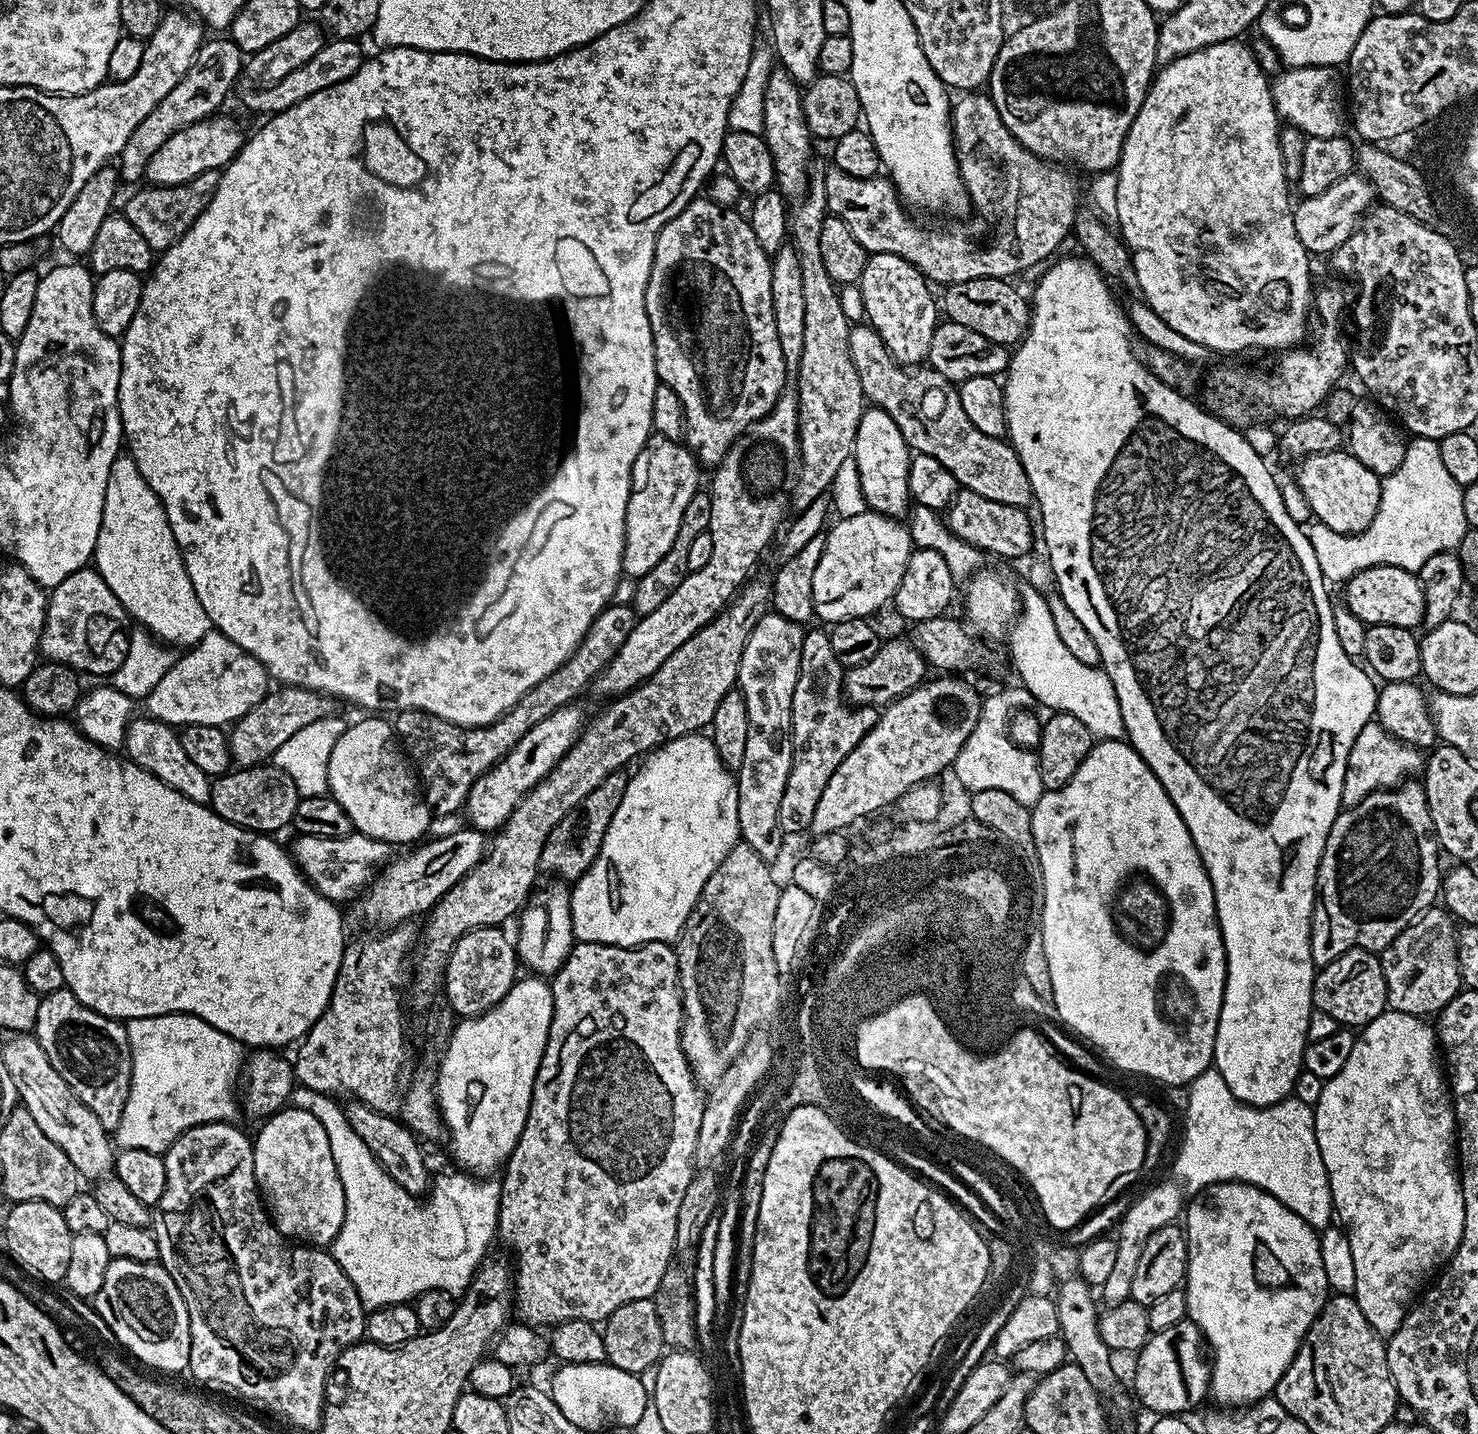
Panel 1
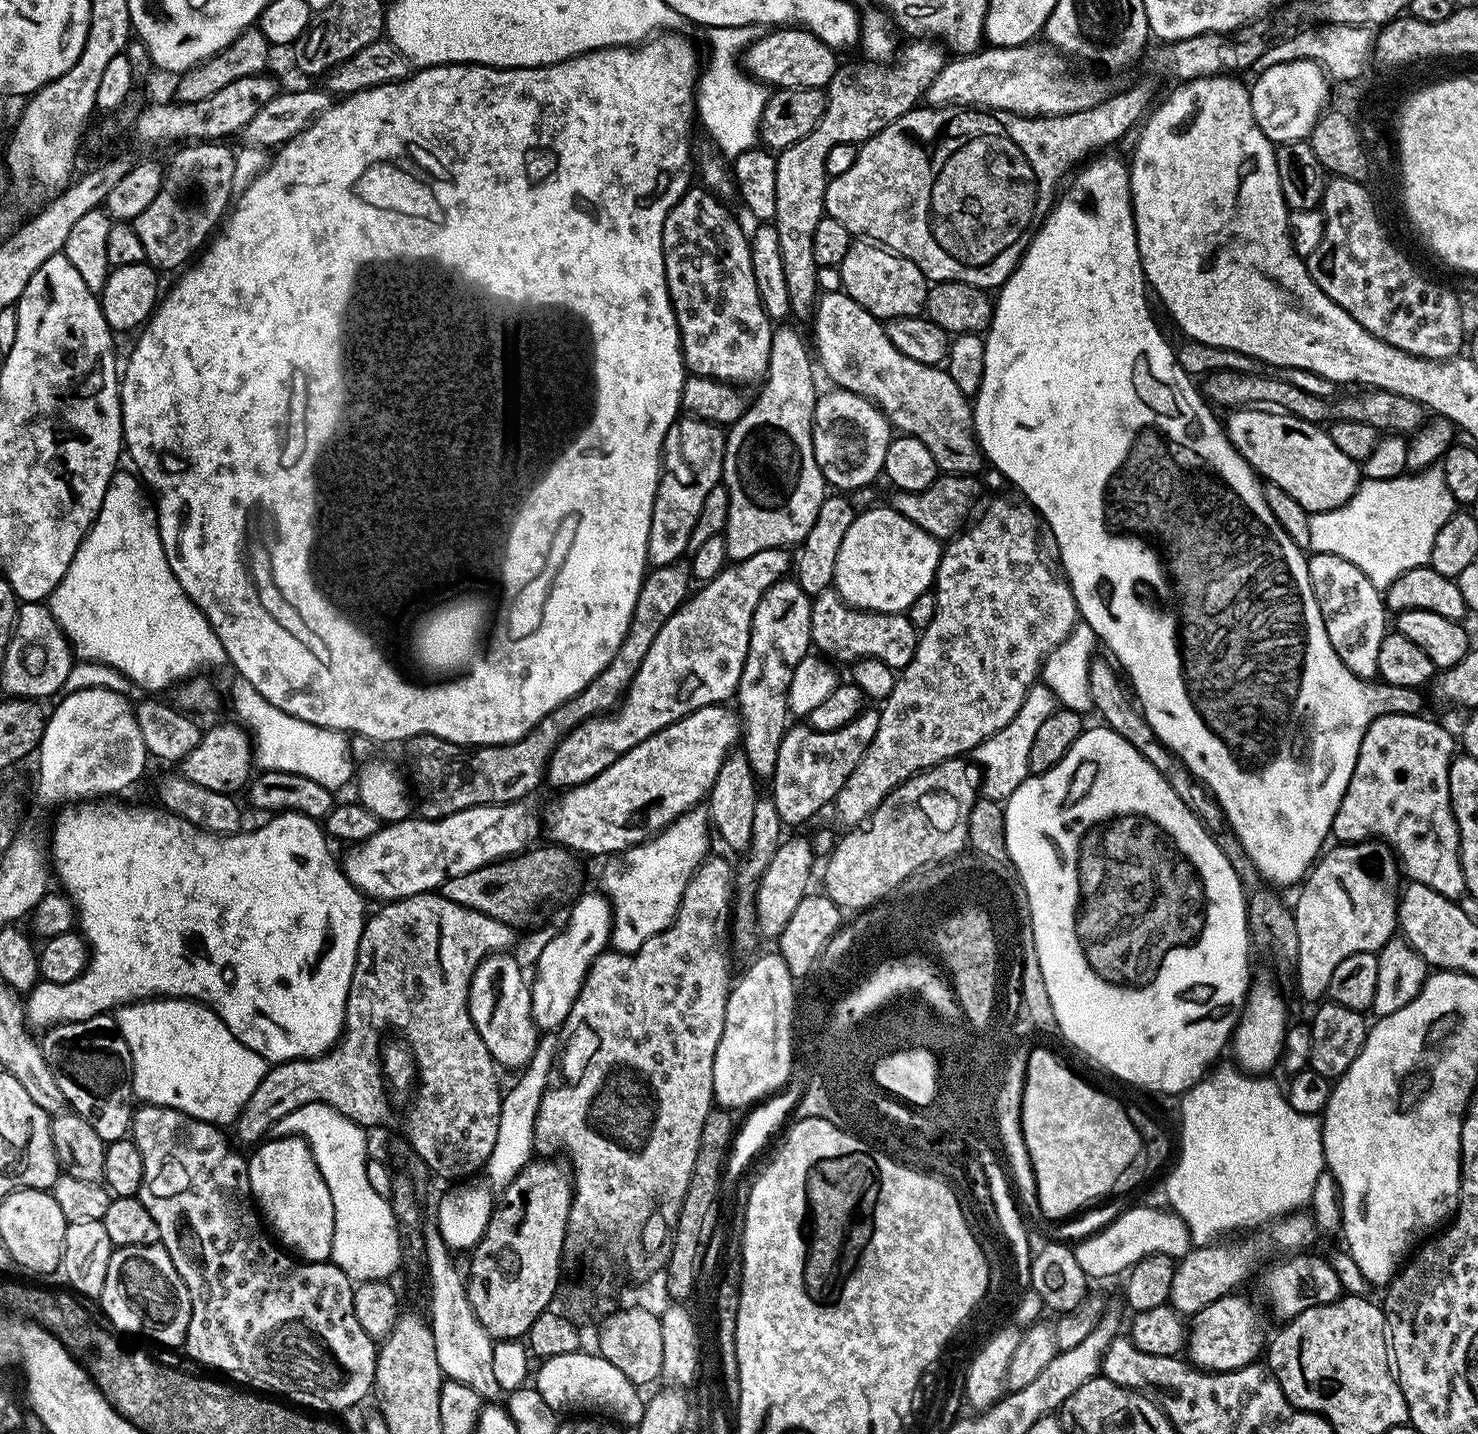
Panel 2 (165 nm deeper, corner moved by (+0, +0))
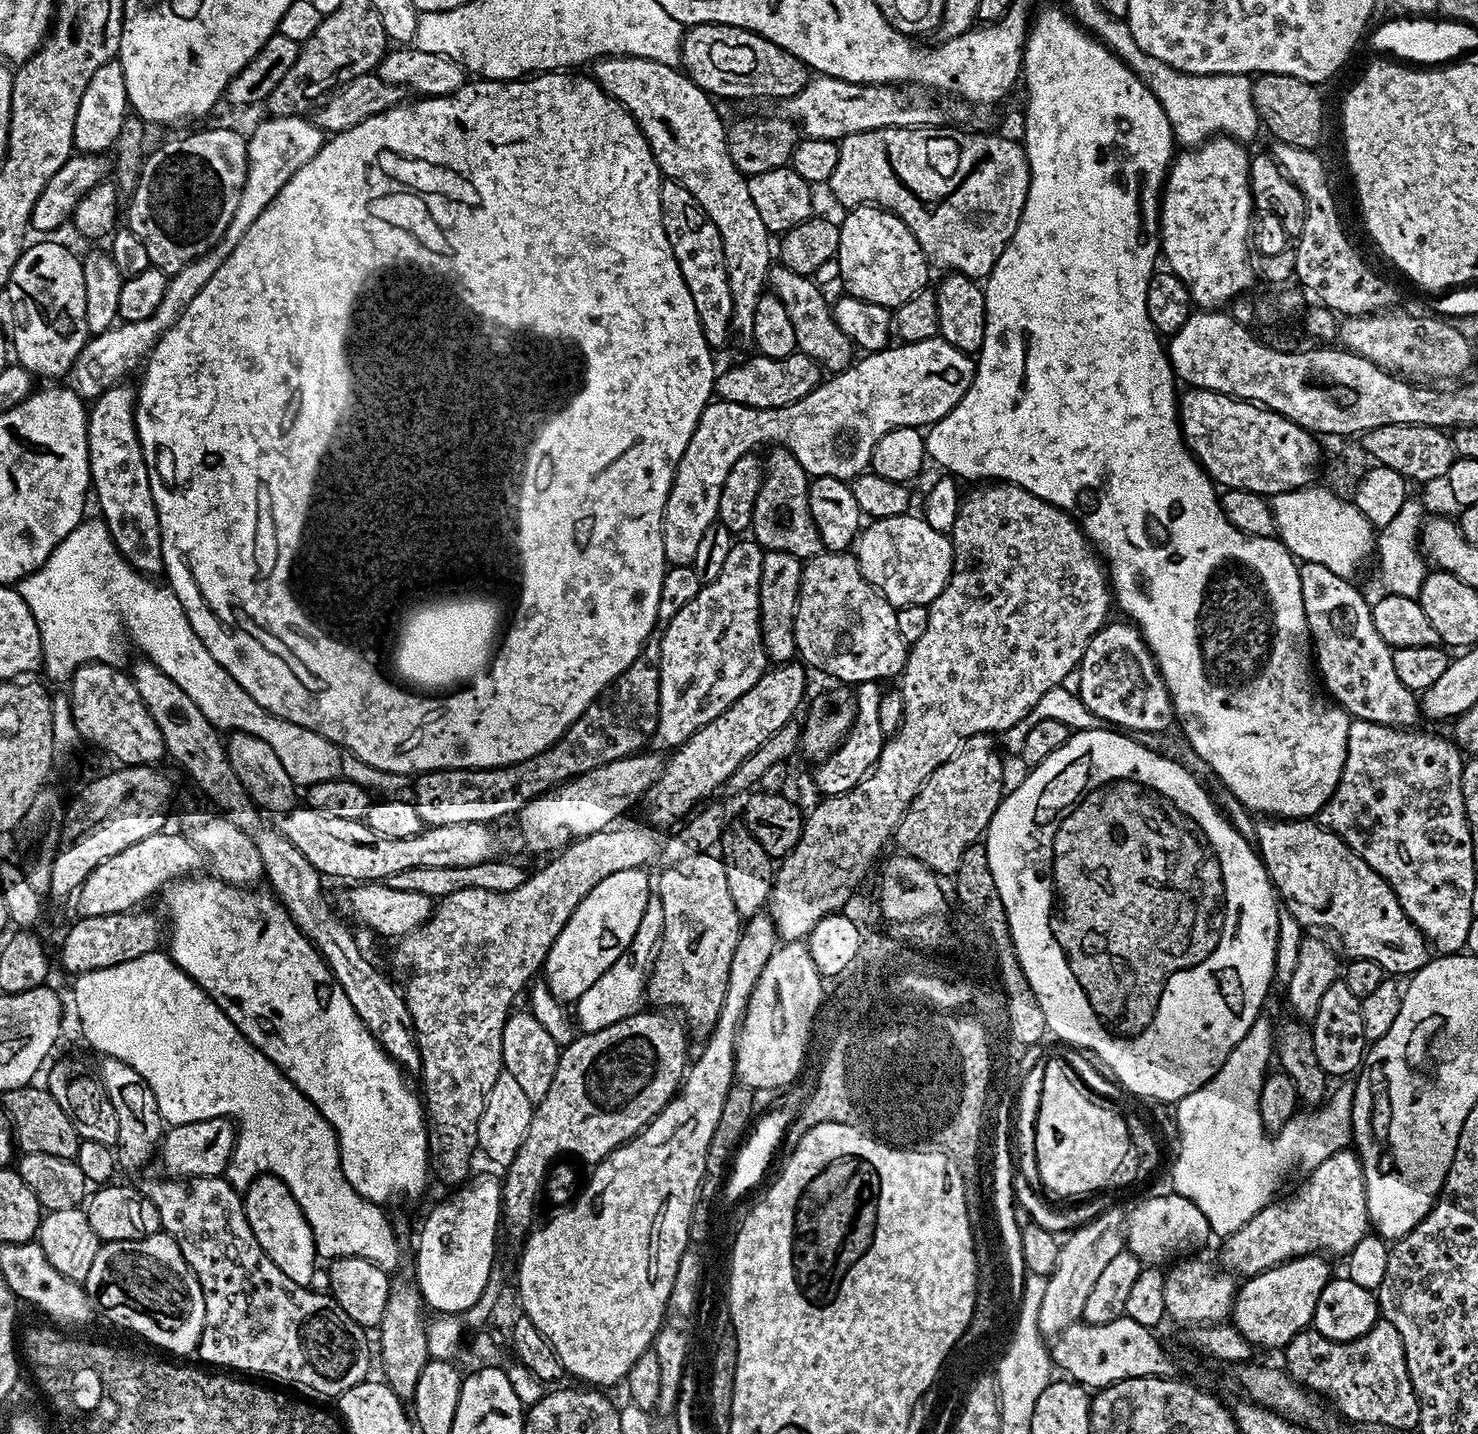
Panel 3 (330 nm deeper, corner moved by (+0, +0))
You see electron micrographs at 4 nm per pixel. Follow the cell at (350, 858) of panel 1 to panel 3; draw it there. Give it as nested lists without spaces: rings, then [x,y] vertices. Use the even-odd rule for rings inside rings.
[[[641,750],[635,756],[598,766],[573,780],[567,780],[557,788],[543,792],[527,806],[520,809],[520,832],[530,847],[538,852],[546,848],[559,849],[569,842],[605,831],[617,823],[616,820],[636,799],[643,797],[660,778],[662,756],[656,750]]]

